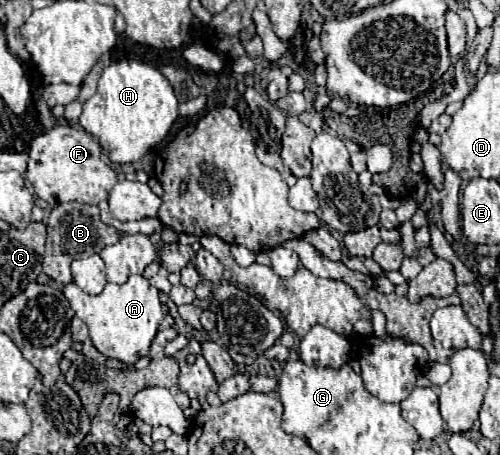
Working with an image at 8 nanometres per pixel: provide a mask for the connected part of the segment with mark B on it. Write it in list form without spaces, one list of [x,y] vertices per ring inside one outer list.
[[[79,202],[59,204],[49,214],[49,222],[47,222],[47,246],[45,246],[45,258],[43,258],[43,272],[51,276],[55,282],[69,284],[71,282],[71,262],[75,260],[75,256],[99,254],[105,246],[117,243],[121,235],[121,232],[113,226],[101,224],[97,206],[87,206]]]

